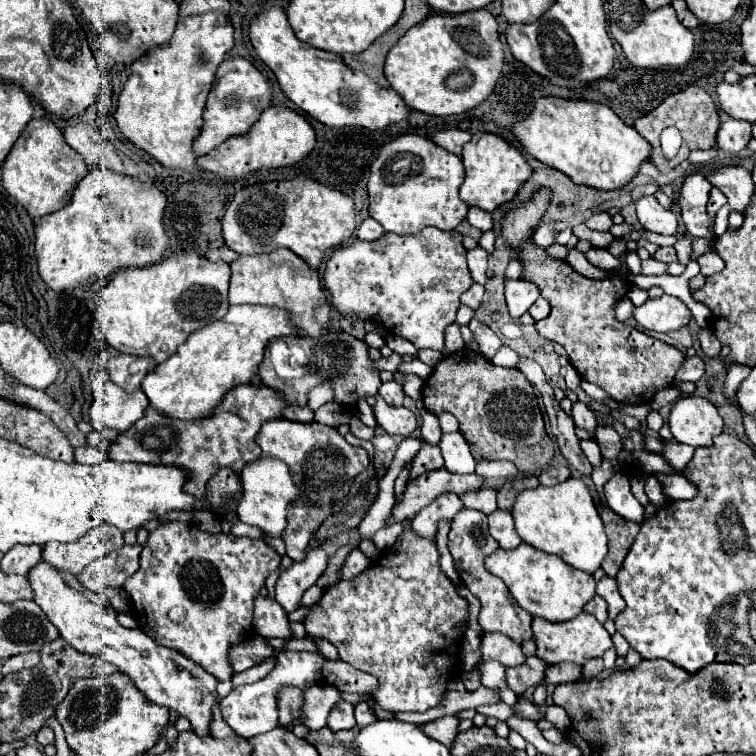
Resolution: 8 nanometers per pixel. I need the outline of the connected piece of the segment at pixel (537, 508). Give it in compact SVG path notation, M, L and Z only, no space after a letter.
M570 477L552 487L536 487L522 491L512 507L518 535L524 543L552 555L560 555L568 565L594 575L608 553L608 537L604 523L596 511L592 495L580 477Z

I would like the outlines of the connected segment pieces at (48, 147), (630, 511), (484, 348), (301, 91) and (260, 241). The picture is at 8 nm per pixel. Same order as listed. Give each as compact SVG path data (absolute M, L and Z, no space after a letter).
M40 117L32 119L26 125L12 151L8 153L2 165L2 181L4 189L18 203L22 203L34 219L38 219L62 209L70 201L74 187L86 175L86 171L86 163L82 163L82 159L78 159L78 153L66 143L56 123L50 117Z
M622 473L614 475L614 479L610 479L604 485L604 493L606 493L606 501L614 513L624 517L626 521L634 521L634 523L644 521L644 507L632 495L626 475L622 475Z
M472 319L472 321L468 323L468 327L470 327L470 331L472 331L474 339L478 341L480 351L482 351L482 355L484 355L484 357L492 359L492 357L494 357L494 353L496 353L500 347L504 347L502 337L498 337L498 335L496 335L488 325L484 325L482 321Z
M270 7L258 13L250 23L248 37L256 49L256 55L274 71L286 97L310 117L326 123L328 127L354 125L366 129L382 129L390 123L402 121L410 113L394 89L384 89L362 71L352 71L340 55L316 49L300 41L294 35L282 7Z
M310 177L248 185L234 195L222 219L224 241L236 253L254 255L286 247L314 269L330 249L346 243L354 229L354 201L342 191L330 189Z

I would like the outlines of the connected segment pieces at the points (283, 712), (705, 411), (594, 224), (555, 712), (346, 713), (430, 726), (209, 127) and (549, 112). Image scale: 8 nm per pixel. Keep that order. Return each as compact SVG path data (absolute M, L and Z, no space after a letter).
M286 687L278 693L278 709L280 709L280 725L288 727L292 725L298 715L302 715L304 705L304 691L298 691L294 687Z
M698 395L678 399L668 423L674 439L692 447L706 447L712 443L712 437L722 433L722 417L716 405Z
M606 211L596 213L596 215L592 215L592 217L586 221L586 227L588 227L588 229L594 229L594 231L610 231L610 227L612 227L612 217L610 217Z
M555 704L547 708L545 718L560 731L565 732L571 726L571 720L565 709Z
M340 701L330 717L328 717L328 727L332 731L342 731L342 729L352 729L356 727L356 719L354 719L354 705L346 703L346 701Z
M446 715L446 717L440 717L436 721L426 723L424 733L430 735L432 739L444 743L446 747L450 747L458 735L458 723L460 723L460 719L456 715Z
M228 57L220 63L214 81L214 93L216 95L208 95L208 103L204 109L204 125L192 145L196 157L206 155L232 135L244 135L260 117L260 113L272 105L272 89L268 81L250 61L242 57Z
M540 97L534 111L512 125L512 133L540 163L566 173L574 183L596 189L620 189L650 155L650 143L626 125L610 107L584 99Z

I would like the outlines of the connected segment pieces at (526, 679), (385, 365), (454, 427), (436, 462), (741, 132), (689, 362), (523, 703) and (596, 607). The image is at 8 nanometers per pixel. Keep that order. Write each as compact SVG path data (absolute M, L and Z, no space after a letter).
M528 657L526 663L518 667L508 667L506 669L506 685L516 693L522 695L528 687L536 687L544 679L544 669L548 665L538 659L538 657Z
M392 353L390 357L386 357L386 359L380 359L380 361L376 361L374 363L374 367L378 367L380 371L398 371L398 367L402 365L404 361L402 361L402 355L398 355L398 353Z
M450 413L439 414L440 426L443 433L458 431L459 424L457 419Z
M422 441L420 451L418 451L416 457L412 459L412 467L410 467L408 479L416 479L418 475L424 475L424 473L428 473L428 471L432 471L432 469L440 469L442 465L444 465L444 463L442 463L440 447Z
M726 119L722 121L718 129L718 147L730 155L738 155L748 141L752 139L750 135L750 123L748 121L738 121L738 119Z
M694 355L694 357L686 357L674 381L694 381L696 383L702 375L704 375L704 361L698 355Z
M522 696L518 697L518 703L516 703L514 709L516 709L516 715L520 715L520 717L528 717L528 719L532 719L532 721L538 721L538 719L540 719L537 706Z
M594 595L588 603L586 603L586 607L584 607L584 611L588 611L588 613L592 613L592 615L596 615L598 617L598 621L606 621L606 617L608 617L608 611L606 611L606 601L600 597L600 595Z

